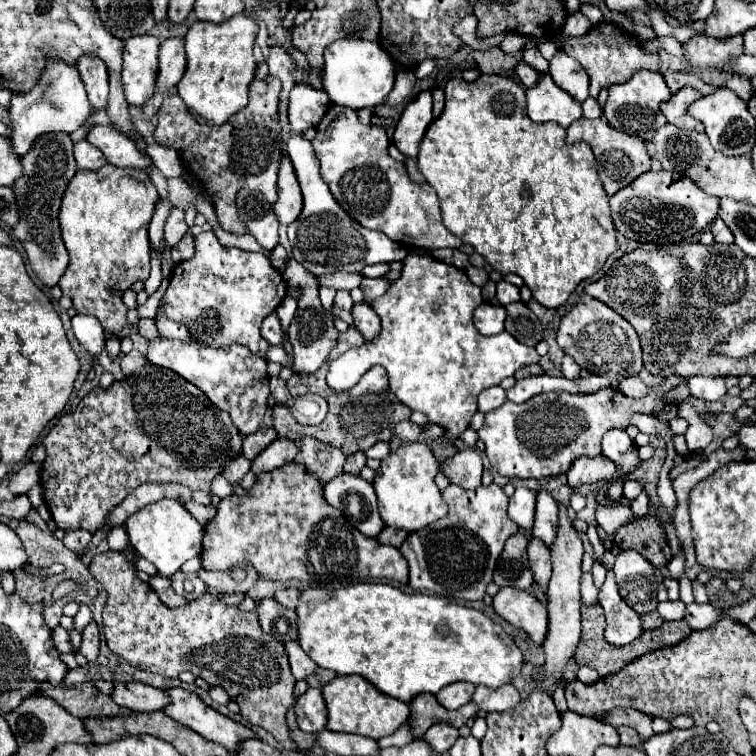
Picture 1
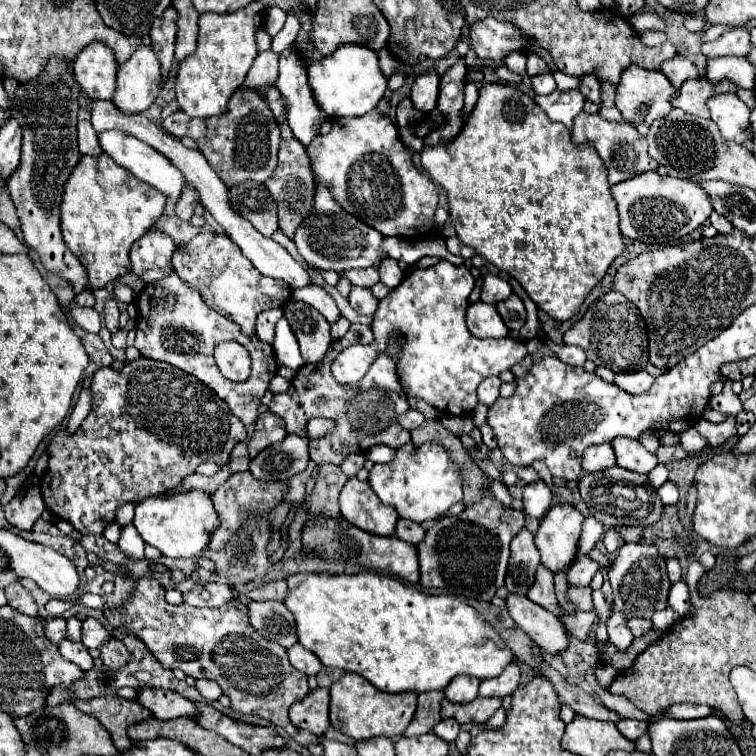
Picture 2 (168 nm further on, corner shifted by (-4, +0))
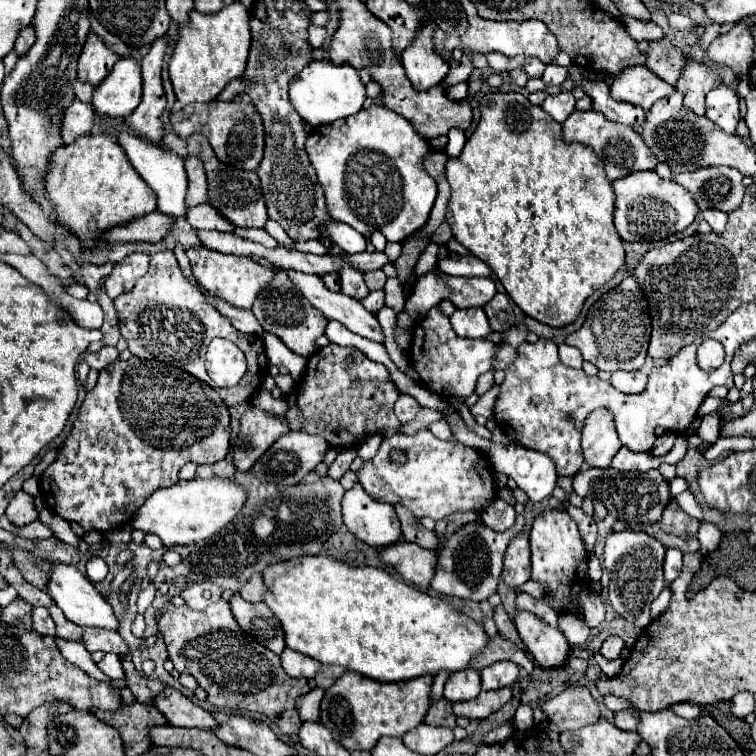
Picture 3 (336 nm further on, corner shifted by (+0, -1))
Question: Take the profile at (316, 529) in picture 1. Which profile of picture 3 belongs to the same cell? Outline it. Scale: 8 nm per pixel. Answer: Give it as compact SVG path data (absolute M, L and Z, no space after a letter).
M397 541L393 545L381 547L379 549L379 557L385 565L393 565L395 571L409 583L427 589L433 569L435 569L435 561L437 561L437 553L435 551L427 551L423 547L419 547L417 543L405 543L405 541Z

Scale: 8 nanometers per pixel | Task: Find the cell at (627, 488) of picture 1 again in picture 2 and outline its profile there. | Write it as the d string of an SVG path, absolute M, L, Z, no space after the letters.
M657 464L657 466L649 472L649 480L651 480L651 486L655 486L655 488L663 486L663 484L667 482L667 468L665 468L665 464Z

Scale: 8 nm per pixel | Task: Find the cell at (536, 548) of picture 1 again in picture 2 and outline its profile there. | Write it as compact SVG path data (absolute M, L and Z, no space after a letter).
M539 566L537 570L537 578L535 578L535 584L531 586L531 590L527 592L527 598L533 600L535 604L547 608L549 612L553 612L555 616L561 614L559 610L559 604L557 604L557 598L555 598L555 592L553 592L553 572L547 570L545 566Z

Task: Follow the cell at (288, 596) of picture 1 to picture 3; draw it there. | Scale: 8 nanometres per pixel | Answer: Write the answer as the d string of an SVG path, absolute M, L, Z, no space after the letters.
M253 575L239 591L239 595L245 599L245 601L251 601L251 603L257 603L257 601L263 601L263 595L267 593L267 585L263 581L261 575Z

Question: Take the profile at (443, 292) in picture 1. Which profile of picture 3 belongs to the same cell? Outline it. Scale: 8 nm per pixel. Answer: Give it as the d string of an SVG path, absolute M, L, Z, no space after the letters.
M441 305L431 307L425 317L415 325L413 343L411 343L411 365L419 373L421 383L445 397L445 399L467 399L473 389L479 375L493 371L493 359L495 359L497 345L487 339L463 339L451 329L449 317L441 311Z

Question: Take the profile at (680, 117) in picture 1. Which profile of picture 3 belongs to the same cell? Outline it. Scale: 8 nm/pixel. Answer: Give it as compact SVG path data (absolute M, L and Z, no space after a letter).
M687 57L687 67L683 69L675 89L683 93L683 105L695 115L705 115L705 95L721 83L721 77L715 69L701 65Z

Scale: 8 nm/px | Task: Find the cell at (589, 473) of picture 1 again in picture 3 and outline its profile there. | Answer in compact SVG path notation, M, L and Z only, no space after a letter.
M605 409L593 411L583 427L583 455L591 467L609 467L613 455L619 451L621 443L615 433L611 413Z

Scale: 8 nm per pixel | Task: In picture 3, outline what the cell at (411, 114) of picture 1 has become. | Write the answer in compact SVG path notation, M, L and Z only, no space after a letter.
M423 27L423 31L419 31L415 43L403 51L401 63L417 91L427 91L439 85L449 73L447 61L435 51L431 43L431 27Z

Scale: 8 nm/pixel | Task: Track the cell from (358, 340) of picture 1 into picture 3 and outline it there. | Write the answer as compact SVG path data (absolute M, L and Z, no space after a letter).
M335 343L317 349L311 359L307 359L303 377L285 395L285 417L291 429L305 431L309 435L319 435L327 441L331 449L337 451L345 451L351 447L355 449L371 435L383 431L399 433L401 429L401 423L399 419L395 419L393 413L393 405L399 399L399 391L391 381L387 367L371 361L367 355L353 349L351 355L355 357L355 365L351 369L345 369L343 361L351 357L347 349L349 347L341 347Z

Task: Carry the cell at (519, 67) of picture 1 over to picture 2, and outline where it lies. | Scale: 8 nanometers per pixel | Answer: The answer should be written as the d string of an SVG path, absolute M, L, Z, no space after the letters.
M547 72L547 74L539 74L539 76L533 76L531 80L533 80L533 90L535 90L535 94L551 94L551 92L557 88L551 72Z

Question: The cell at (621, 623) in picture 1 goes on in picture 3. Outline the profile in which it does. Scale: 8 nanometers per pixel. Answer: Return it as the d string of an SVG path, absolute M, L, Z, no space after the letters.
M615 635L613 637L607 637L605 643L601 645L601 655L605 659L617 659L621 655L623 647L625 647L625 643L623 643L621 637L615 637Z

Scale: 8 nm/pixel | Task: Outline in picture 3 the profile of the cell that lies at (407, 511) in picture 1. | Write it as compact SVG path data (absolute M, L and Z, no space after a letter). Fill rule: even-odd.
M419 431L415 435L397 433L385 437L379 453L363 463L363 467L357 471L357 477L373 499L393 505L401 503L415 517L431 517L435 521L453 515L455 511L467 511L473 507L487 509L497 495L491 467L477 449L465 447L461 443L441 441L431 431ZM391 449L407 451L407 463L391 463Z

